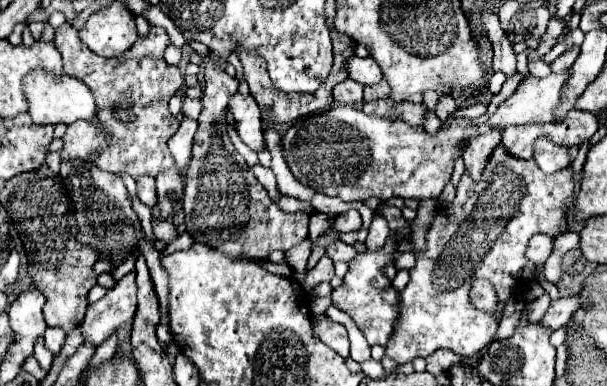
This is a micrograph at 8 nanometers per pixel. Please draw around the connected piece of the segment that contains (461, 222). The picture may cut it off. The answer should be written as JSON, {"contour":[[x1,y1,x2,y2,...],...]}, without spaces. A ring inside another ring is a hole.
{"contour":[[498,146,490,156,490,162,486,164,480,182,474,184,468,172,464,172,456,188,454,202,436,214,426,234,428,250,416,256,416,266,410,270,410,282,400,292,398,324,394,326,394,336,390,336,390,344,386,344,386,356,396,360,398,364,406,364,420,356,426,358,438,348,448,348,460,358,470,358,478,350,482,350,498,330,504,302,516,296,522,288,520,276,526,264,524,254,528,240,538,232,548,234,552,238,556,238,558,232,562,232,572,194,574,194,572,168,564,168,554,174,544,174,534,160,518,160,510,156,504,150,504,146],[478,278,486,278,496,286,496,294,500,298,500,312,496,316,476,310,468,300,470,284,472,280]]}

